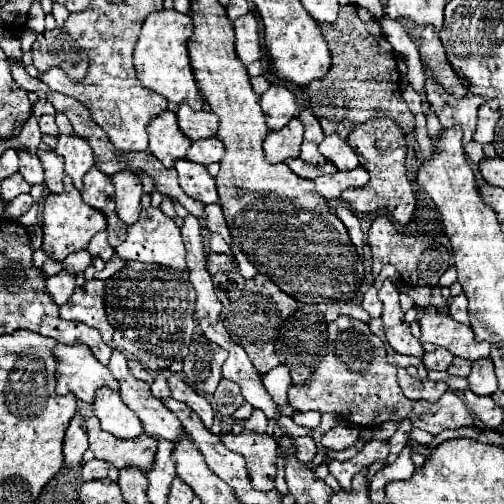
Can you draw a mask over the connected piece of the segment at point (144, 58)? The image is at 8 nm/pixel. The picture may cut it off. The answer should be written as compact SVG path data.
M163 9L151 13L143 21L141 35L133 51L133 61L137 69L137 79L147 89L153 89L155 93L163 95L173 103L185 101L193 111L201 111L205 107L205 101L197 87L193 69L189 65L189 51L187 51L187 41L191 37L191 31L193 31L193 19L189 15L183 15L175 9Z

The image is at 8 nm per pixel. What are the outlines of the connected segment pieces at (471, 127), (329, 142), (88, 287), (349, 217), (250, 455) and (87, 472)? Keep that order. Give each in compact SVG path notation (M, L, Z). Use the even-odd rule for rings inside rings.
M431 71L425 73L425 93L441 125L443 127L461 125L463 141L465 143L471 141L477 125L477 109L483 103L483 97L475 93L467 93L465 97L457 99L455 95L449 95L447 91L439 89L439 85L435 85L435 77L431 77Z
M337 133L325 137L319 145L319 151L329 161L333 161L341 171L349 171L359 165L359 159L357 159L355 151L351 149L351 145L347 145L347 141L341 139Z
M99 279L87 281L83 287L77 287L71 299L61 305L61 317L99 329L103 341L111 343L115 329L107 317L107 305L103 305L103 289L105 281Z
M339 205L339 207L335 207L335 215L343 221L343 225L345 225L347 231L349 231L351 241L353 241L355 247L361 251L361 249L363 249L363 233L361 233L361 223L359 223L359 219L355 217L355 213L353 213L349 207Z
M241 431L239 435L221 437L227 449L239 453L247 461L253 487L259 491L275 489L277 475L277 441L267 433Z
M93 459L89 463L83 465L83 479L85 481L93 481L93 479L111 479L111 481L119 481L119 469L115 469L111 463L107 461L99 461Z

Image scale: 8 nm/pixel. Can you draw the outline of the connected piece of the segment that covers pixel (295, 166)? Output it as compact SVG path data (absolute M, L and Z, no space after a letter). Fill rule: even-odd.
M295 157L295 159L287 161L287 163L289 163L289 167L291 167L299 177L315 179L315 177L319 177L319 175L321 175L321 171L319 171L319 169L315 169L315 165L311 165L311 163L303 161L301 157Z

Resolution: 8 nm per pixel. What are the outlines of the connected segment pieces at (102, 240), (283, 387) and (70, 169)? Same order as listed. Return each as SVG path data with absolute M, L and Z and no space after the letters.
M107 231L97 233L97 235L89 241L87 251L89 251L91 255L99 255L103 261L111 261L111 257L113 257L115 251L113 251L113 247L111 247L109 241L107 241Z
M279 365L279 367L271 369L269 373L261 375L261 381L263 381L265 389L269 389L269 395L273 395L277 405L289 405L287 389L291 387L291 373L285 365Z
M59 135L55 151L65 159L65 173L73 179L75 187L81 189L83 175L95 165L89 141L79 135Z

